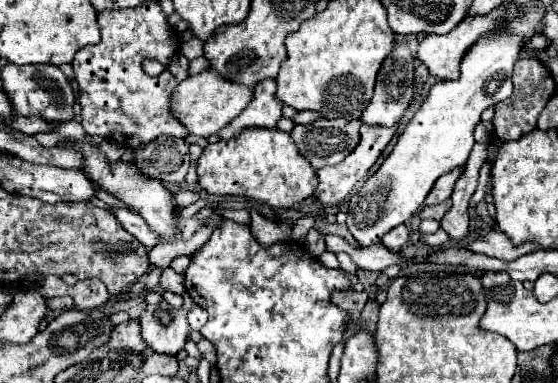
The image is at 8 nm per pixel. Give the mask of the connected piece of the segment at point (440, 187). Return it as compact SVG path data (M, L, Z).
M458 167L458 169L454 169L454 173L446 173L446 177L440 177L434 183L434 189L428 193L426 205L436 205L436 203L442 203L444 199L448 199L452 189L454 189L454 183L456 183L456 179L460 177L462 171L464 171L464 167Z

